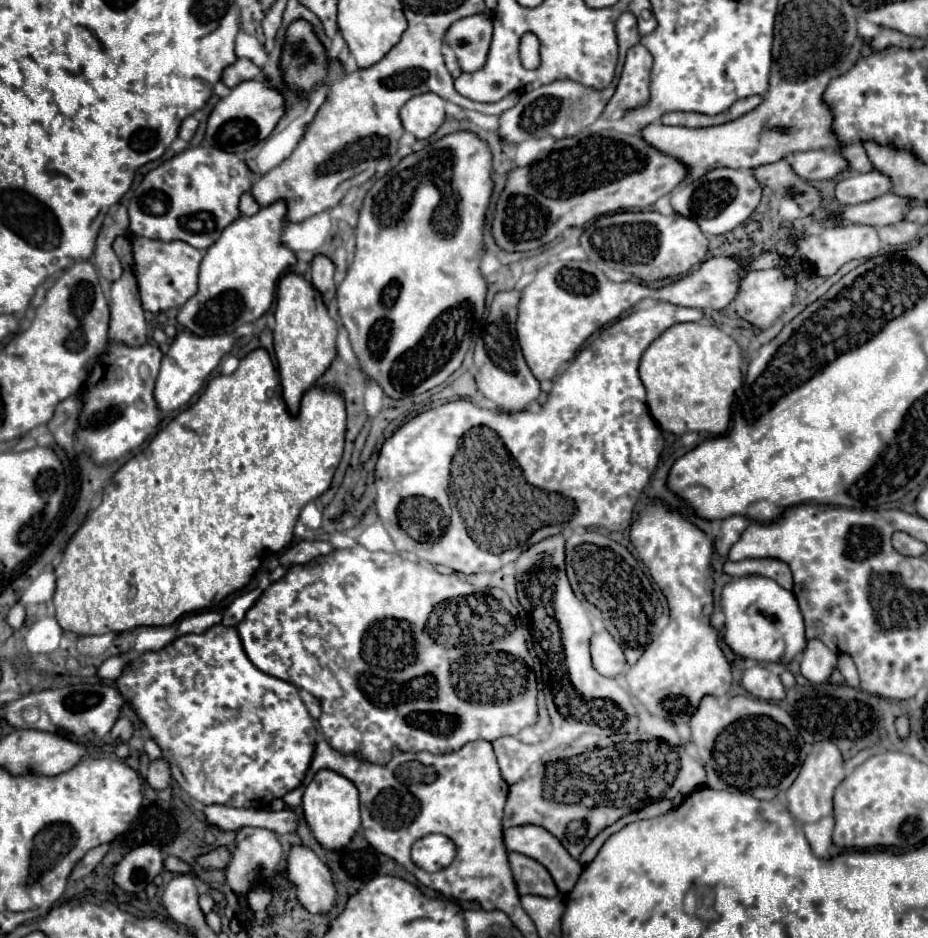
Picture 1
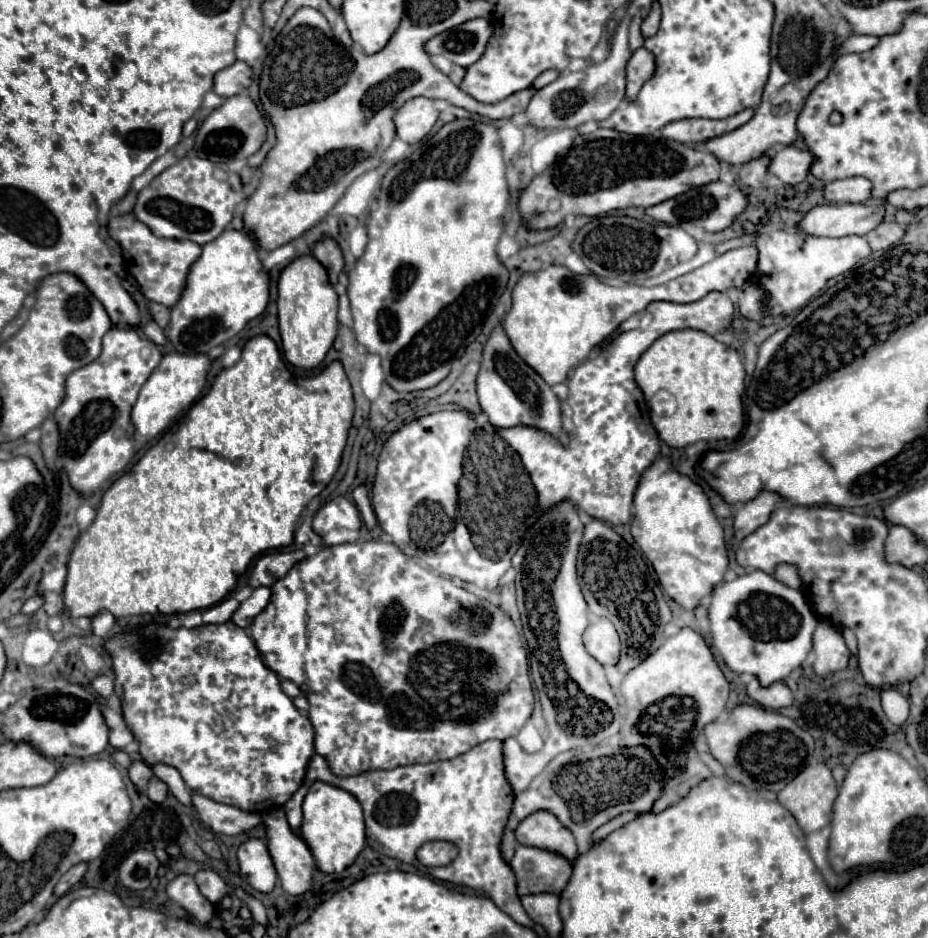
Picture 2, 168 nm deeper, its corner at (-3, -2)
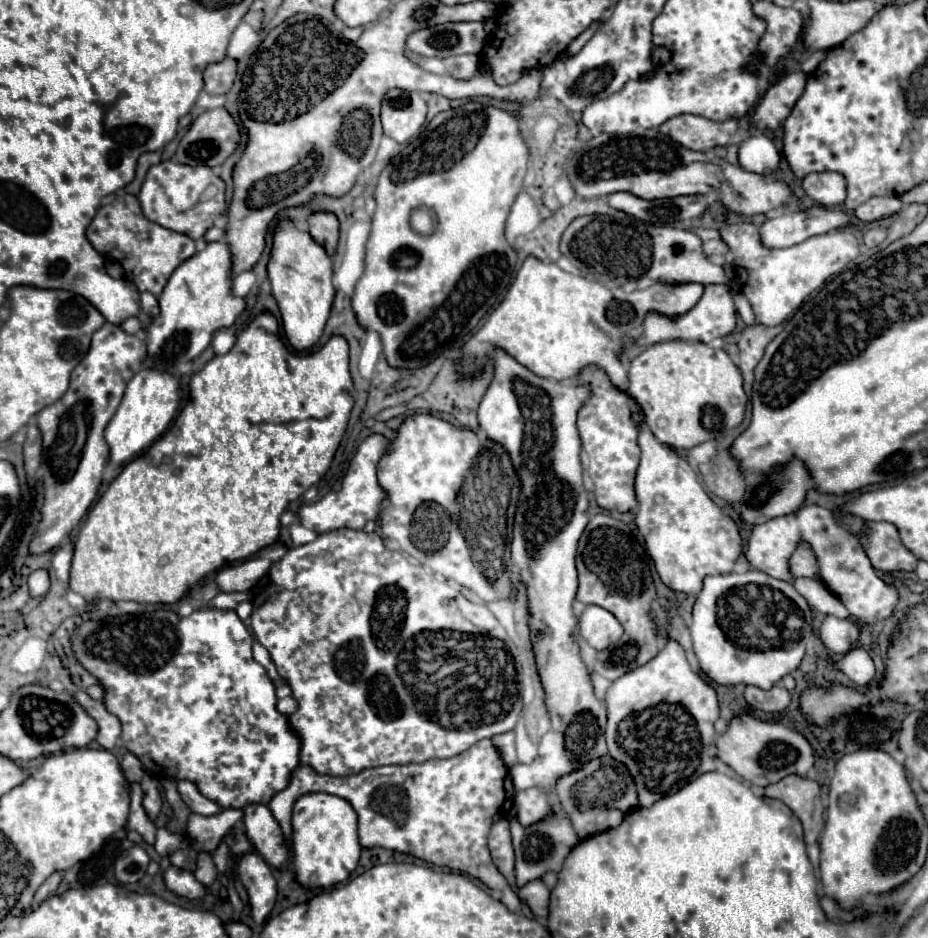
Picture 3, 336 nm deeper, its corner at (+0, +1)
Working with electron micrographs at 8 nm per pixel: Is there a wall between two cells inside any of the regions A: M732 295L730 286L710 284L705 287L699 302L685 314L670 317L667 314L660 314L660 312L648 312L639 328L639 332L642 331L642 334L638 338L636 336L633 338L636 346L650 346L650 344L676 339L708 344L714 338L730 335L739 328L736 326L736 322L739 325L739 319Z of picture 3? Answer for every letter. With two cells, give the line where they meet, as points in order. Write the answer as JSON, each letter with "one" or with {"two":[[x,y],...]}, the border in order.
{"A":"one"}

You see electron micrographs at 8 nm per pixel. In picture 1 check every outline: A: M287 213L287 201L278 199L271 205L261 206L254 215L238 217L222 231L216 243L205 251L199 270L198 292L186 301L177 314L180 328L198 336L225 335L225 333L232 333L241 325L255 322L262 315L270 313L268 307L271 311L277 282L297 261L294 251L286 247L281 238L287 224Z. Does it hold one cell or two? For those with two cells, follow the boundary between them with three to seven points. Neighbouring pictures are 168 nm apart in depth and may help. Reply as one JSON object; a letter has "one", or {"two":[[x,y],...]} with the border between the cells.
{"A":"one"}

